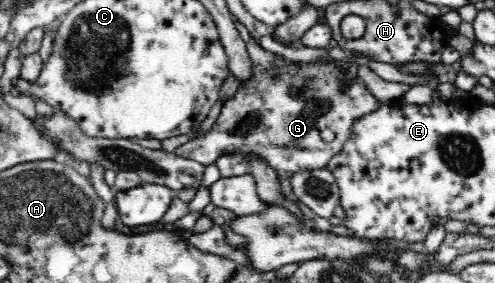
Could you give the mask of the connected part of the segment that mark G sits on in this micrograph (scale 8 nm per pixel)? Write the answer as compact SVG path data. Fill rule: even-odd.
M250 39L246 45L254 66L253 78L222 104L220 115L207 132L174 148L175 155L207 166L227 152L242 155L256 152L276 170L280 180L291 178L301 168L315 170L326 167L349 140L353 122L360 116L375 112L383 104L365 85L361 85L358 78L352 83L340 83L347 74L343 68L323 62L289 61L267 51L265 45L255 39ZM289 88L298 90L298 97L291 97ZM323 128L331 128L335 132L332 142L324 142L319 137Z

